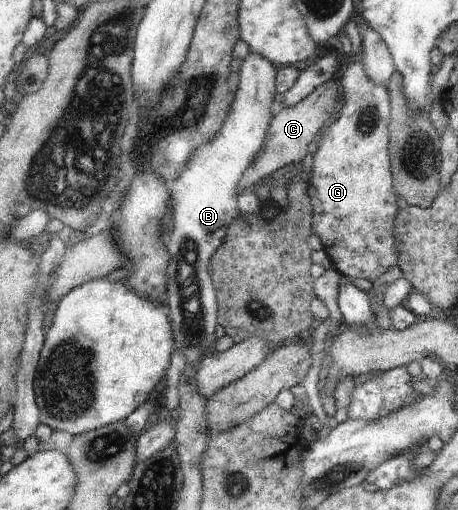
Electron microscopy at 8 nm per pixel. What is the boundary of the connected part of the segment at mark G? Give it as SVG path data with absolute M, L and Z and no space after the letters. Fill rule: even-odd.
M362 62L342 68L339 85L343 101L336 118L319 136L320 141L313 156L312 173L308 182L313 209L313 231L322 241L322 247L335 270L344 276L362 278L374 283L388 268L399 263L395 223L402 203L394 187L390 153L391 99L388 87L374 82L365 72Z

